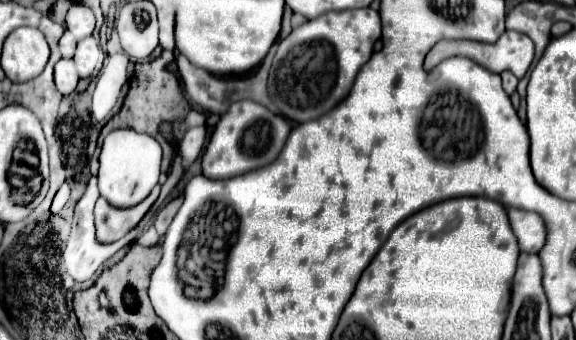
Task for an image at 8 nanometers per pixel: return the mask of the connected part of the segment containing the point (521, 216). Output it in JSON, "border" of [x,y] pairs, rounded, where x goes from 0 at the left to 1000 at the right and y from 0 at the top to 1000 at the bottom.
{"border":[[[882,618],[889,676],[899,700],[906,741],[938,741],[948,712],[948,659],[931,624],[917,618]]]}

